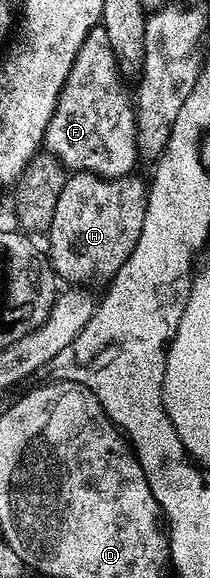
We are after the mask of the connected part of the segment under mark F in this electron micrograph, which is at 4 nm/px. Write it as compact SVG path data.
M101 26L89 30L69 70L69 78L65 78L65 86L57 98L53 118L49 118L49 126L43 135L46 151L52 152L64 168L71 172L92 172L108 178L126 176L134 169L131 167L135 164L135 155L140 155L141 152L135 136L137 115L132 89L127 89L123 83L125 80L119 71L119 63L115 60L113 46L109 44L109 34L105 34Z

